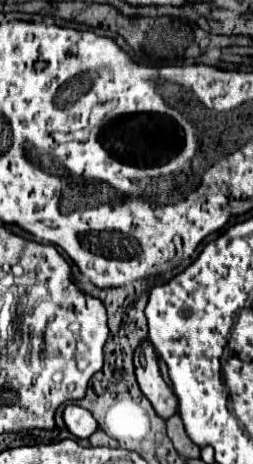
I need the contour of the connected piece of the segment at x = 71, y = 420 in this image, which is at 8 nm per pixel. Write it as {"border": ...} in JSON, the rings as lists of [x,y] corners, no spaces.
{"border":[[[69,404],[63,412],[63,418],[67,430],[77,438],[89,438],[97,430],[97,420],[93,418],[93,414],[77,404]]]}

